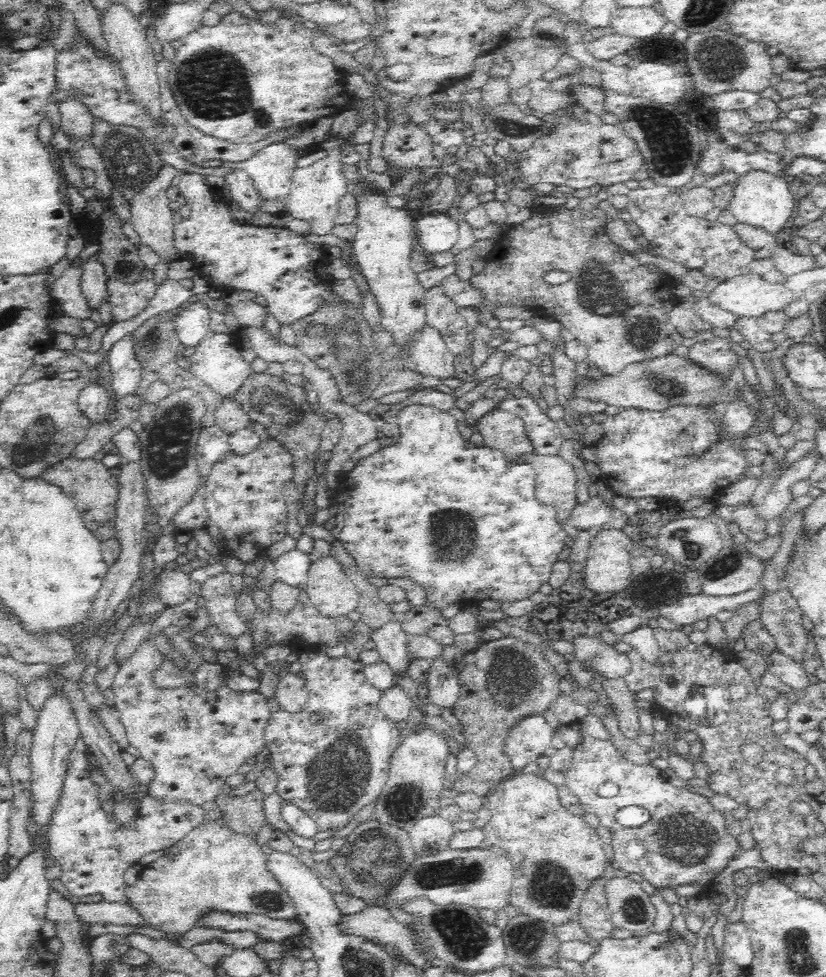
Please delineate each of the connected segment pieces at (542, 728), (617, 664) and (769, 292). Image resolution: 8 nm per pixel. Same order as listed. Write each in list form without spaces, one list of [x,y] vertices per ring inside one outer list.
[[[532,714],[524,716],[524,718],[518,718],[516,724],[512,724],[512,728],[506,732],[504,736],[504,744],[502,744],[502,753],[508,756],[510,763],[516,772],[520,772],[526,764],[530,762],[536,762],[547,748],[551,748],[550,741],[554,736],[556,730],[552,728],[550,723],[544,719],[543,715]]]
[[[580,636],[574,640],[574,658],[581,662],[584,671],[589,671],[602,684],[603,678],[623,677],[631,671],[631,662],[625,652],[618,652],[598,638]]]
[[[770,257],[754,259],[750,263],[749,269],[751,272],[748,274],[736,275],[720,283],[707,295],[709,301],[724,311],[748,319],[757,319],[767,312],[784,311],[794,300],[794,294],[784,284],[776,284],[776,282],[785,282],[786,276],[776,269],[773,260]]]

